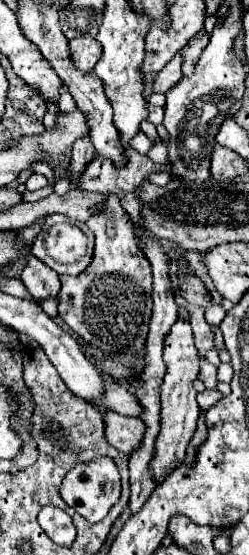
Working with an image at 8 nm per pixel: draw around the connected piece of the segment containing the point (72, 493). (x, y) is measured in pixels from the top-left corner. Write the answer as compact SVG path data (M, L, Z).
M95 457L91 463L77 463L65 475L59 493L61 493L63 501L69 507L73 507L79 515L83 515L91 523L97 523L119 501L119 493L121 493L119 469L117 469L117 465L115 465L115 461L111 457Z

